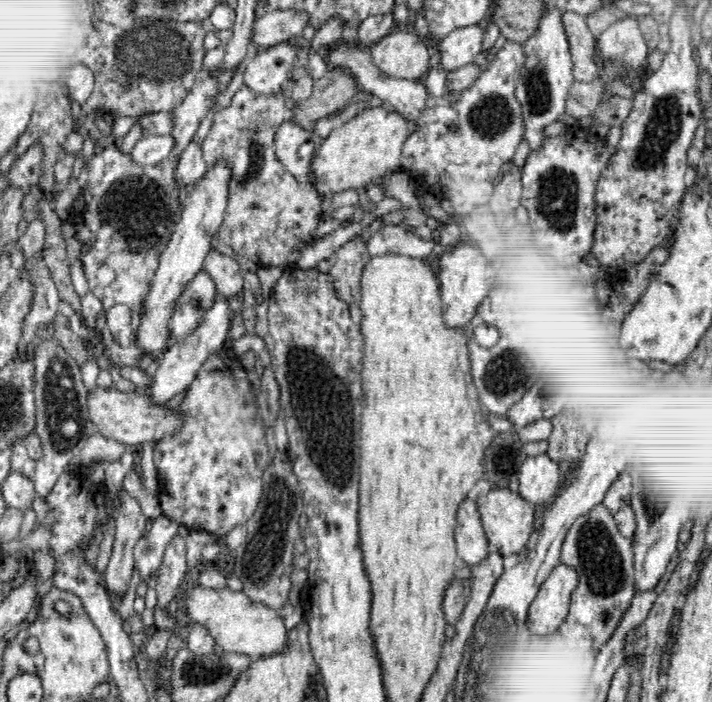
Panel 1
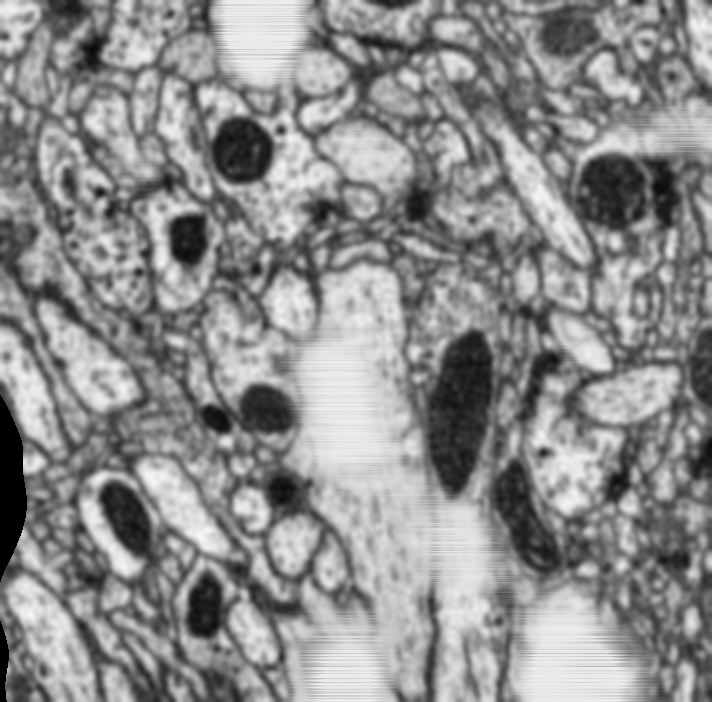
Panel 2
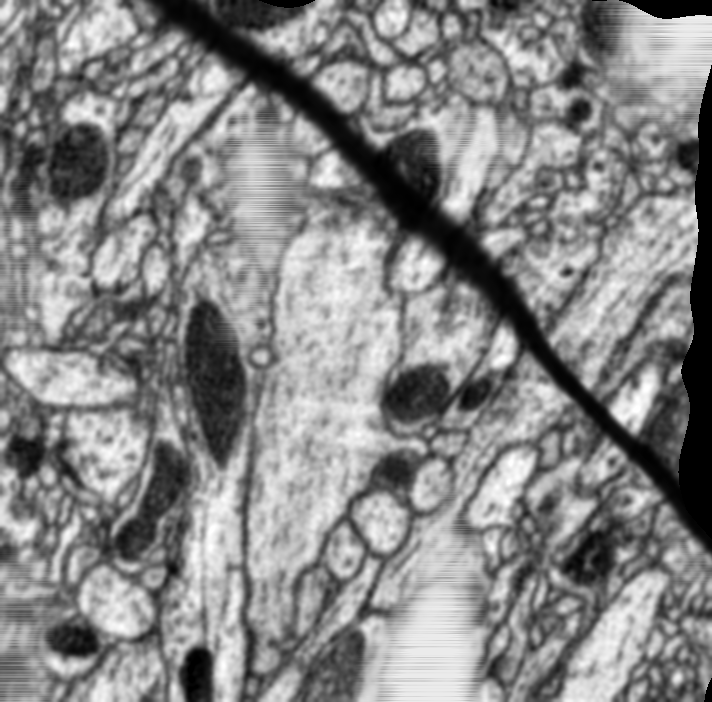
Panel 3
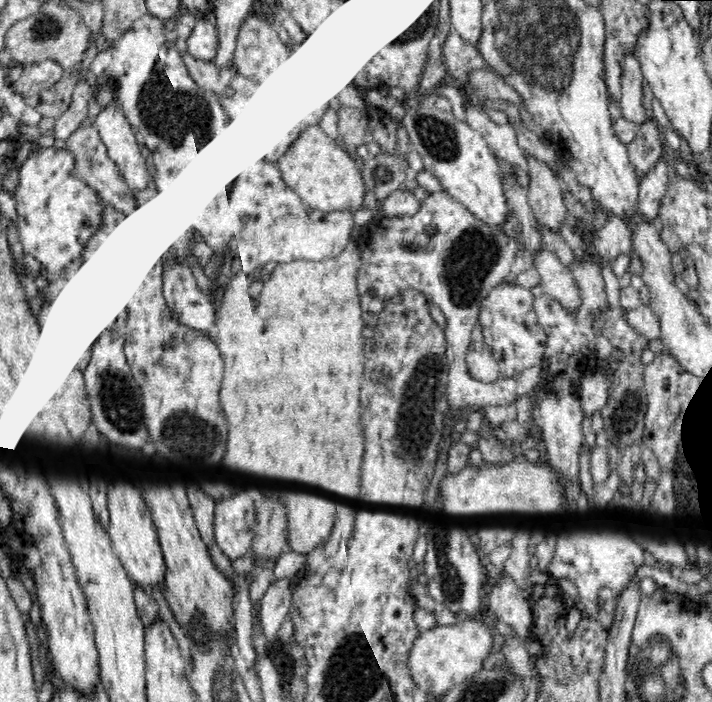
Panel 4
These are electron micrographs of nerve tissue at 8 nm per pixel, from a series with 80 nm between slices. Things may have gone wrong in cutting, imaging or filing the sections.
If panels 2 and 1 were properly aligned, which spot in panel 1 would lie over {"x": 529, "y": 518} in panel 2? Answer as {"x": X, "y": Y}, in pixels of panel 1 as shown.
{"x": 266, "y": 524}

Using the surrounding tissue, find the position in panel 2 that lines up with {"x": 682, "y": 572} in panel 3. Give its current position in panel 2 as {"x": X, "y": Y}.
{"x": 5, "y": 592}

